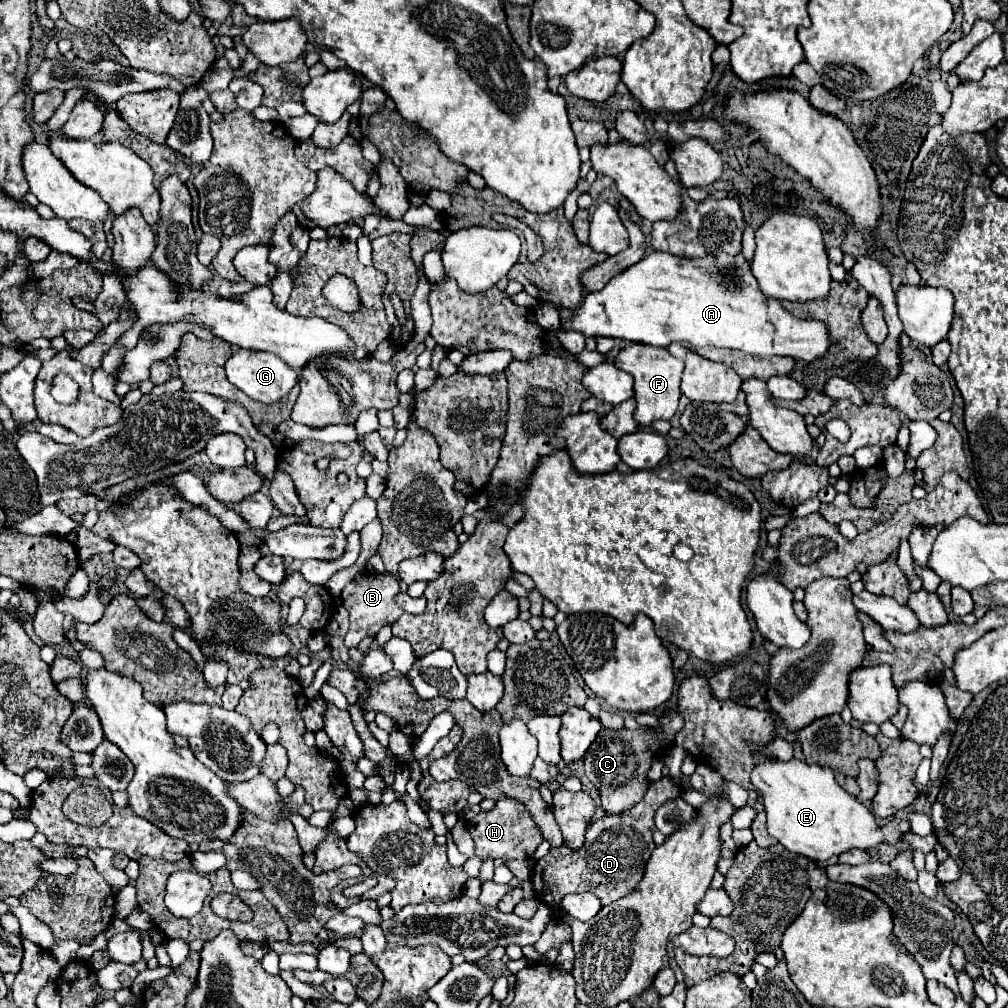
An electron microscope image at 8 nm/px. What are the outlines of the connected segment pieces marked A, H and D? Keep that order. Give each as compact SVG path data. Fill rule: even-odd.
M650 251L636 265L612 277L602 291L590 293L582 309L572 313L572 317L570 311L564 309L562 325L566 331L580 331L586 337L614 337L654 347L668 347L672 341L680 341L692 345L694 349L710 345L736 349L756 357L792 357L806 363L824 357L834 345L824 323L814 319L798 319L792 313L788 313L780 301L764 295L750 271L750 263L744 259L742 253L718 253L716 257L686 259L662 251Z
M508 797L496 801L494 809L480 811L474 819L468 821L466 829L474 839L476 855L480 859L530 859L536 847L544 841L526 807Z
M662 777L660 781L650 783L648 793L640 803L636 803L636 807L620 815L604 815L602 819L592 821L586 831L586 841L578 851L562 845L562 847L550 849L542 859L538 859L532 867L530 881L534 885L536 899L550 907L552 919L554 921L562 919L564 911L560 907L560 901L568 893L590 891L602 901L602 905L614 903L624 895L630 895L640 883L646 861L650 859L650 853L656 847L652 841L652 831L656 829L654 813L662 803L676 797L680 797L680 787L672 785L666 777Z

